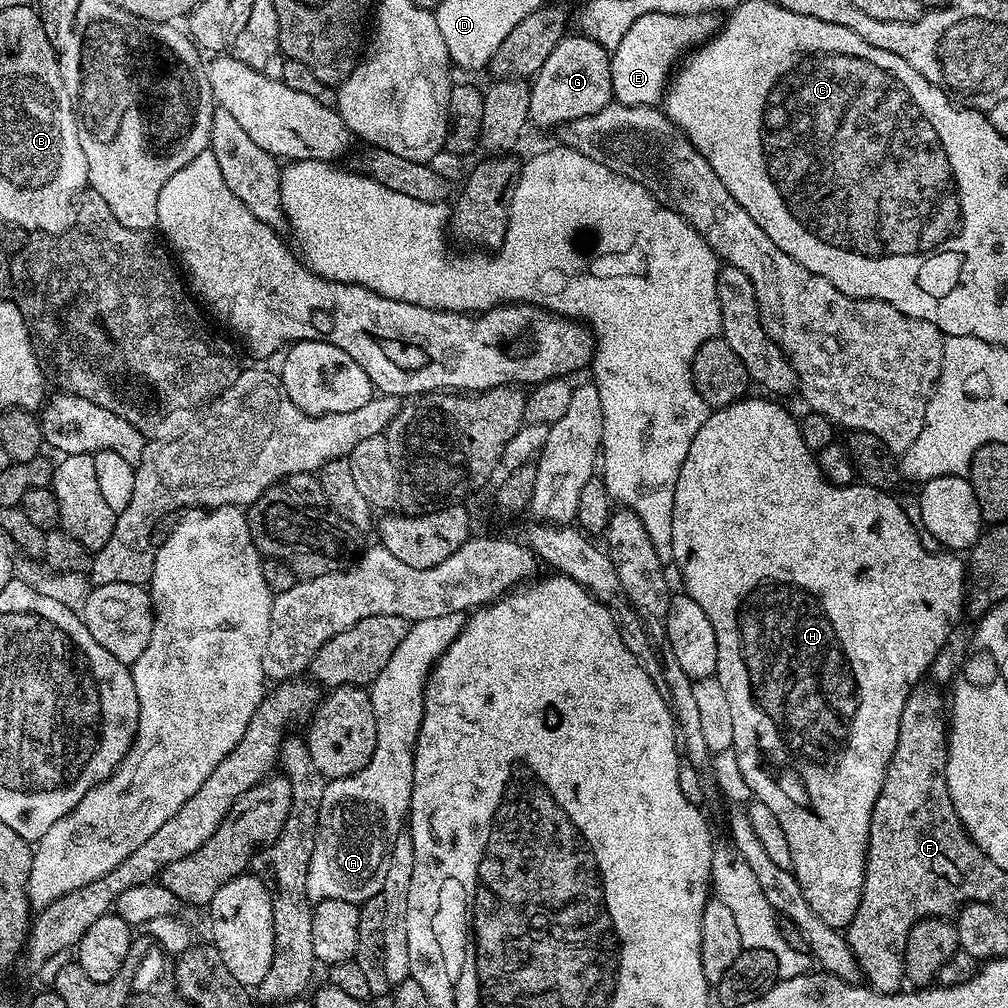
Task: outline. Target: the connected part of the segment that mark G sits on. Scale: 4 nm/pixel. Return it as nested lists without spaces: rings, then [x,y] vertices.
[[[583,34],[565,35],[564,39],[550,50],[546,62],[535,73],[530,87],[528,119],[535,124],[563,126],[586,114],[596,114],[613,99],[612,61],[609,49]]]

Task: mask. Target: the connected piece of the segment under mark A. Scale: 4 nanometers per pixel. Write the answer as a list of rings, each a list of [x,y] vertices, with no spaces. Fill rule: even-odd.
[[[463,612],[415,621],[398,650],[390,654],[390,662],[382,666],[372,681],[370,695],[378,726],[374,754],[358,774],[325,783],[316,819],[316,841],[306,874],[309,901],[342,898],[342,902],[361,905],[380,895],[392,843],[405,827],[408,805],[412,803],[414,754],[424,713],[424,687],[433,664],[458,638],[465,623]]]

